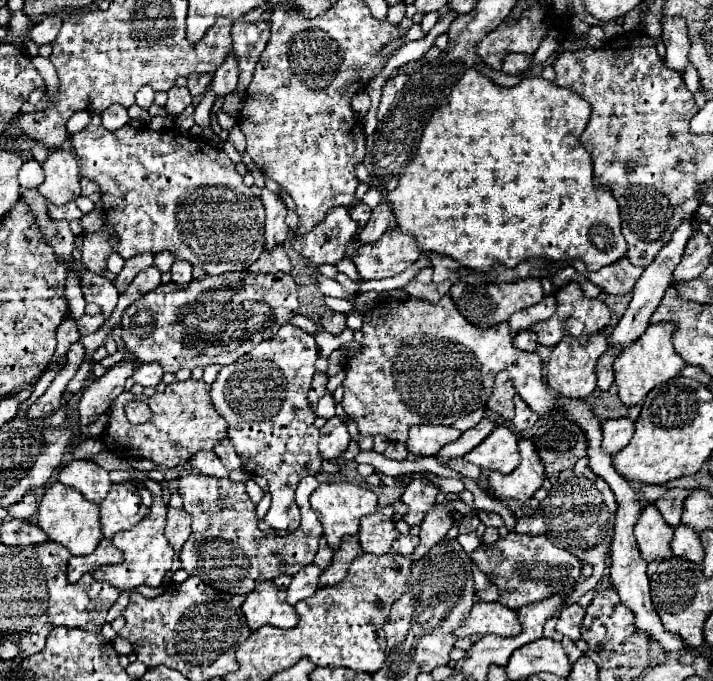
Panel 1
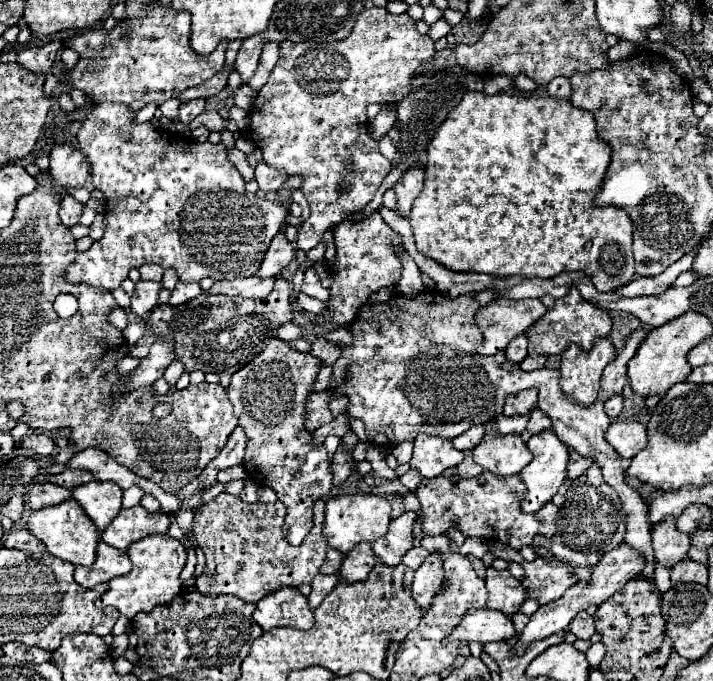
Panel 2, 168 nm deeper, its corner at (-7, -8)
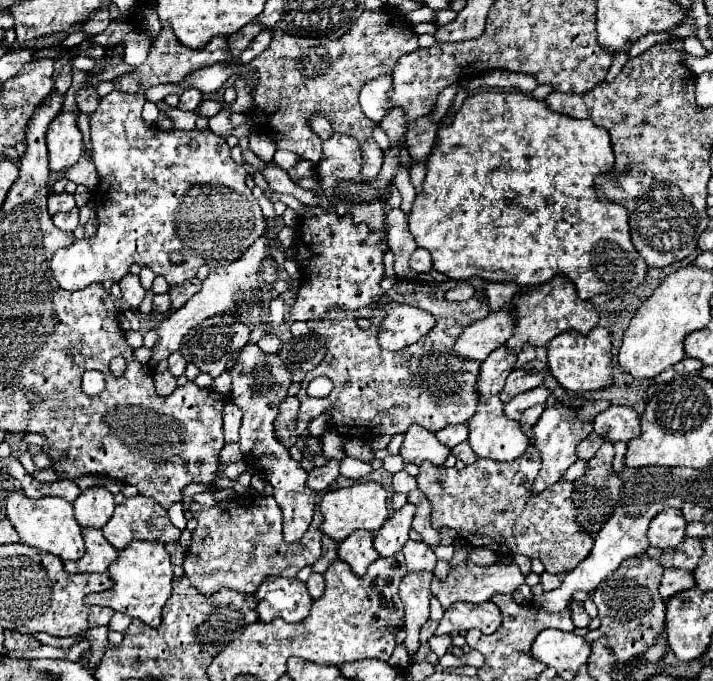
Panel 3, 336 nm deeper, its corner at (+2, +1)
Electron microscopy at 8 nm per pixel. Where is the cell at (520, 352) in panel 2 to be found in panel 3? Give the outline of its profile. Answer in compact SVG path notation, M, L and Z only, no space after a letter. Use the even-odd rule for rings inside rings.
M500 345L498 349L494 349L488 355L488 359L480 367L480 377L478 377L480 403L478 403L474 417L468 421L468 427L470 427L468 443L478 457L486 457L492 461L514 461L520 455L524 455L524 451L530 445L530 439L522 433L520 425L516 421L510 421L508 417L504 417L504 409L502 409L502 401L500 401L500 391L504 387L508 373L514 369L514 363L516 363L516 355L510 353L506 349L506 345Z

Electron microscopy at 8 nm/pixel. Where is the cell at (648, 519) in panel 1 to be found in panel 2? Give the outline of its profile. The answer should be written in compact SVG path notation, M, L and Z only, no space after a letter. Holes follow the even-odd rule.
M669 516L665 522L657 524L651 530L651 536L653 536L655 558L659 564L673 568L679 560L687 558L687 552L691 546L691 536L677 530L675 518Z

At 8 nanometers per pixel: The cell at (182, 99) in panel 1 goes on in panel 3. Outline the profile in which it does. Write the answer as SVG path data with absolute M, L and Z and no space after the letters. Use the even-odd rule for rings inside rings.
M186 89L180 95L178 109L182 109L182 111L196 111L196 107L200 105L200 101L202 101L202 93L198 89Z

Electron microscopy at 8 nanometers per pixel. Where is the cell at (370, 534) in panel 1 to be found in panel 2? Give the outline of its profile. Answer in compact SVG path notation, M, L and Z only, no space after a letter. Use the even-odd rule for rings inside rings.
M405 512L399 518L391 520L389 532L373 544L373 552L379 562L387 566L401 564L403 554L413 546L413 524L417 520L415 512Z

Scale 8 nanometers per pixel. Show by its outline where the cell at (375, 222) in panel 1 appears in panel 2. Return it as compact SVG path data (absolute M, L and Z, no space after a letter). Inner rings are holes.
M413 166L403 174L403 178L393 188L397 192L399 210L405 218L409 216L409 210L411 210L411 204L413 204L415 196L419 196L421 190L423 190L423 178L425 178L423 166Z

